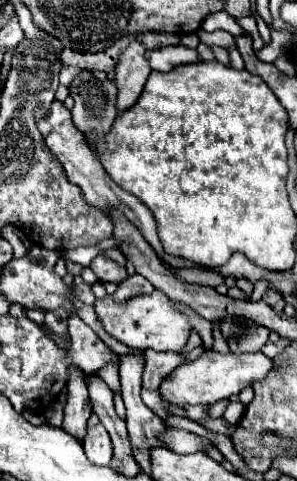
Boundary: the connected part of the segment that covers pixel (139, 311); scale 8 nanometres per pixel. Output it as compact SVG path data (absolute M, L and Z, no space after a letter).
M154 290L148 296L134 296L124 306L118 306L112 300L112 296L106 296L104 300L96 300L94 308L106 332L112 338L120 340L122 344L126 344L128 348L142 348L142 350L152 348L160 352L166 352L166 350L180 352L186 346L188 336L192 332L188 316L182 314L178 308L174 308L172 300L162 290Z

